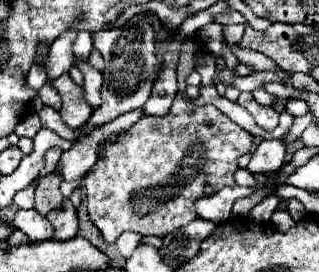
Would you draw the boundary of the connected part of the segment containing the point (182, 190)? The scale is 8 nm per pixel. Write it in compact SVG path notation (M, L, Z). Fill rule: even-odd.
M185 44L185 56L181 56L177 64L177 82L179 90L173 100L171 110L165 116L141 116L139 122L135 122L131 128L123 130L117 140L105 140L101 144L103 152L97 152L95 166L87 172L83 186L87 194L87 212L93 224L101 230L103 238L109 244L115 244L115 240L131 230L141 236L153 234L153 236L167 236L179 226L185 226L193 220L197 220L195 212L195 200L205 194L205 186L211 186L215 192L227 186L235 186L233 174L239 168L237 160L239 156L247 154L253 146L253 136L237 126L233 120L229 120L223 112L219 112L213 104L203 104L193 108L193 100L185 96L187 88L187 76L195 70L193 58L187 58L187 54L193 54L193 44Z

